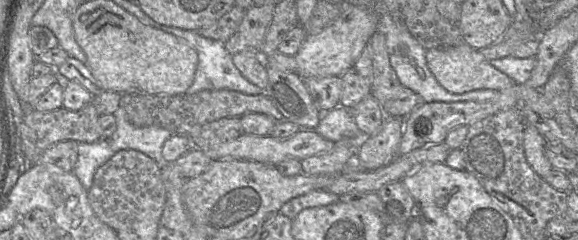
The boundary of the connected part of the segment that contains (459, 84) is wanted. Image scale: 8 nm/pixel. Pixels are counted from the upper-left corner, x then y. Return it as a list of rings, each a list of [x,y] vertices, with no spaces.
[[[465,42],[458,46],[427,50],[426,62],[439,84],[454,94],[486,89],[501,91],[514,84],[511,79],[492,66],[479,51]]]

